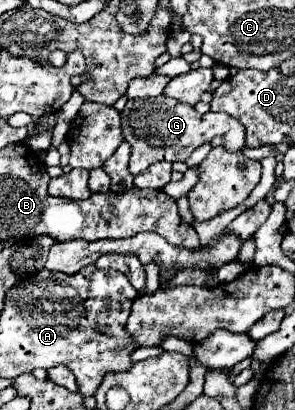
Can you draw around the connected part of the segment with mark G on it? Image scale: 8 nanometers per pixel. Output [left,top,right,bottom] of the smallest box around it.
[121,95,245,175]

